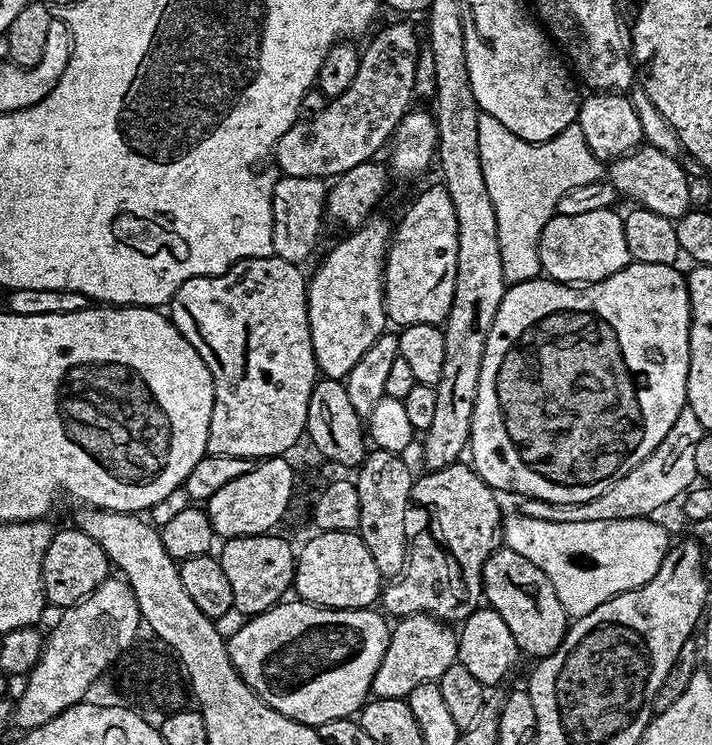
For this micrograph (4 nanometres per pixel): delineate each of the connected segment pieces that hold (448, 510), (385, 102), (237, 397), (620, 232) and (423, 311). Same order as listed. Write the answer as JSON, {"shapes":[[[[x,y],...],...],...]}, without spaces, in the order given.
{"shapes":[[[[464,462],[447,464],[445,468],[433,468],[423,474],[425,476],[417,475],[412,481],[412,504],[421,504],[428,511],[430,524],[441,531],[450,554],[459,561],[463,583],[451,587],[447,596],[434,597],[427,603],[421,587],[389,583],[389,588],[387,585],[382,592],[383,611],[392,618],[423,612],[425,616],[434,616],[437,620],[463,622],[478,607],[476,596],[478,600],[482,588],[480,575],[486,558],[490,558],[490,554],[502,544],[502,515],[500,516],[500,504],[496,501],[498,496],[476,473],[475,468]]],[[[398,22],[382,29],[368,44],[366,50],[361,51],[360,62],[358,66],[358,73],[354,76],[353,82],[350,82],[350,86],[346,88],[342,94],[333,97],[326,108],[319,117],[312,118],[310,120],[299,119],[295,124],[292,124],[290,130],[286,132],[279,139],[274,149],[274,157],[276,156],[276,162],[280,168],[280,172],[285,176],[290,177],[318,177],[323,180],[330,180],[345,173],[346,170],[353,169],[354,166],[369,163],[375,156],[373,156],[383,145],[384,147],[391,141],[391,138],[395,135],[395,130],[401,122],[401,118],[411,109],[412,100],[414,101],[415,92],[414,86],[414,75],[417,69],[417,58],[420,53],[420,46],[418,46],[418,38],[413,28],[404,23]]],[[[275,254],[262,258],[249,258],[240,260],[234,266],[230,266],[220,276],[199,276],[190,278],[178,286],[170,301],[170,319],[181,334],[198,350],[202,362],[212,375],[214,386],[214,406],[210,414],[210,430],[208,431],[208,450],[210,456],[246,456],[249,458],[267,458],[270,456],[284,456],[287,448],[292,448],[299,442],[300,436],[305,435],[308,426],[308,407],[310,406],[310,394],[312,387],[318,379],[318,369],[314,358],[314,346],[310,338],[310,322],[308,321],[308,286],[306,276],[303,276],[301,265],[286,262]]],[[[612,208],[590,210],[586,214],[552,216],[540,235],[538,245],[543,275],[560,284],[583,286],[610,278],[629,264],[623,215]]],[[[443,186],[428,188],[395,225],[388,254],[384,257],[384,310],[389,321],[399,326],[410,324],[443,325],[454,302],[454,278],[458,266],[458,218],[454,218],[454,202]]]]}

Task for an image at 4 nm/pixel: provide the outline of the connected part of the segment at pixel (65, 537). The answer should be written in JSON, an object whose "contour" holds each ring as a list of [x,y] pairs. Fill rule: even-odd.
{"contour":[[[75,526],[53,531],[52,541],[42,558],[42,582],[44,599],[49,605],[57,604],[63,610],[84,600],[110,576],[110,561],[107,554],[85,532]]]}

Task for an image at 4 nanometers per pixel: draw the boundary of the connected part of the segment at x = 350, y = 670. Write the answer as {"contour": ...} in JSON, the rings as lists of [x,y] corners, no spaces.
{"contour":[[[299,598],[289,599],[287,602],[276,604],[262,614],[245,619],[243,621],[244,625],[233,636],[229,635],[227,637],[226,643],[230,654],[230,662],[236,667],[238,674],[246,682],[246,686],[250,686],[250,690],[258,693],[274,710],[278,710],[278,714],[286,714],[286,718],[315,726],[322,722],[330,722],[334,718],[355,717],[369,699],[372,683],[374,682],[374,674],[388,649],[390,624],[387,624],[389,621],[379,611],[377,612],[372,608],[322,608]]]}

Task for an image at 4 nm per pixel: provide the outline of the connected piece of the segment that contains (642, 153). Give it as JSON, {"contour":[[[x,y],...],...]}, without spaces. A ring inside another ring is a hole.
{"contour":[[[649,146],[633,148],[624,156],[611,161],[606,176],[611,184],[616,188],[617,193],[629,196],[636,200],[637,205],[646,210],[654,210],[654,214],[662,214],[662,218],[670,218],[677,221],[693,207],[692,188],[690,177],[684,172],[679,159],[670,154],[663,153],[662,150]]]}

